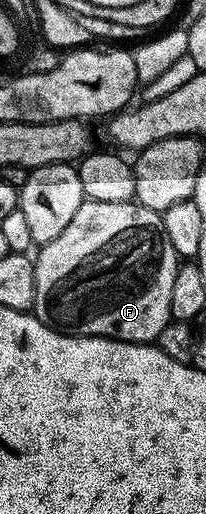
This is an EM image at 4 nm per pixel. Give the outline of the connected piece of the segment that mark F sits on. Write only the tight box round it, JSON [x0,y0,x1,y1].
[34,199,178,344]

